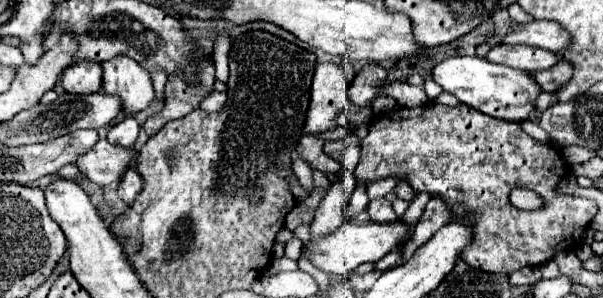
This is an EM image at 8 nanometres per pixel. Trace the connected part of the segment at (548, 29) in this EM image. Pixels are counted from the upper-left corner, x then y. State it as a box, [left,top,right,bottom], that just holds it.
[506,20,570,52]

